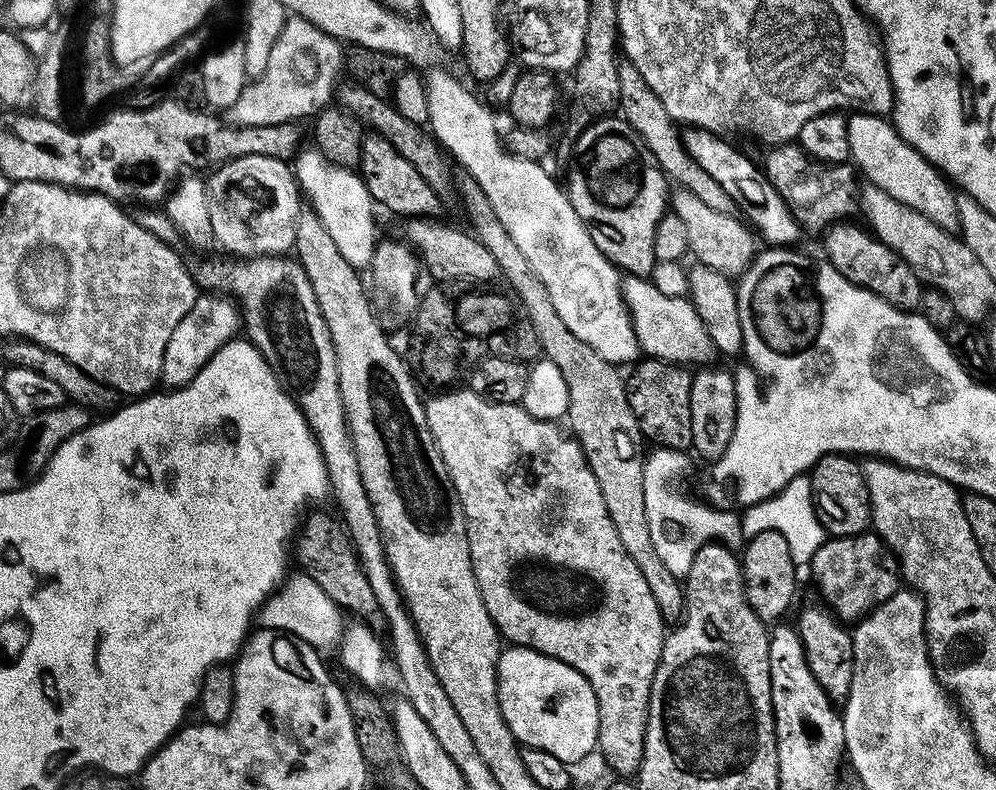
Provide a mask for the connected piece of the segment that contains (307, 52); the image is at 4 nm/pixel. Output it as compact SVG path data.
M298 15L288 18L270 51L266 70L245 83L240 97L226 109L226 120L237 128L270 126L300 122L303 116L315 117L317 112L333 103L338 88L336 79L344 64L341 41Z

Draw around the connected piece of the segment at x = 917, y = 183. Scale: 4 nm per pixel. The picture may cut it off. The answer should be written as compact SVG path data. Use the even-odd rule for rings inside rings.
M863 110L853 111L851 115L847 117L850 160L861 173L864 171L868 175L867 183L886 190L890 198L898 198L898 202L918 210L918 214L926 214L930 222L948 232L956 232L960 227L957 193L948 177L900 137L900 131L891 119Z

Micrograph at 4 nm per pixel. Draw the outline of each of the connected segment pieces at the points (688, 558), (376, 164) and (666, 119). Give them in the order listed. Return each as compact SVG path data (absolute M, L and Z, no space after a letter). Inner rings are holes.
M657 447L652 451L647 453L644 462L644 493L646 494L646 522L650 526L650 542L654 542L654 550L658 554L658 558L662 558L662 562L666 562L667 568L672 573L686 576L696 553L704 544L715 540L725 543L732 551L741 551L746 542L745 534L742 531L741 515L733 509L717 508L704 500L702 502L684 500L679 490L672 488L672 483L687 470L688 460L684 457L687 455L674 448Z
M377 134L365 135L360 147L358 172L363 177L365 186L377 205L385 204L390 211L398 212L404 216L403 218L440 216L442 200L418 174L415 166L401 156L386 137Z
M627 60L621 61L618 66L618 80L620 80L620 92L617 105L619 110L622 110L621 117L643 138L665 175L673 183L678 182L676 184L679 187L695 194L712 209L735 215L738 210L737 204L685 150L683 135L677 121L666 110L666 106L662 105L662 100L650 90L650 86L642 74L638 73L637 68Z

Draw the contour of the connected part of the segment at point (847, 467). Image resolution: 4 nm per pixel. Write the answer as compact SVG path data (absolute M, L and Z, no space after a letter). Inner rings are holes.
M829 454L810 469L812 502L820 524L829 537L856 536L869 527L872 518L872 510L868 503L868 487L864 481L864 469L859 463L855 464L852 460L855 459L848 454Z

